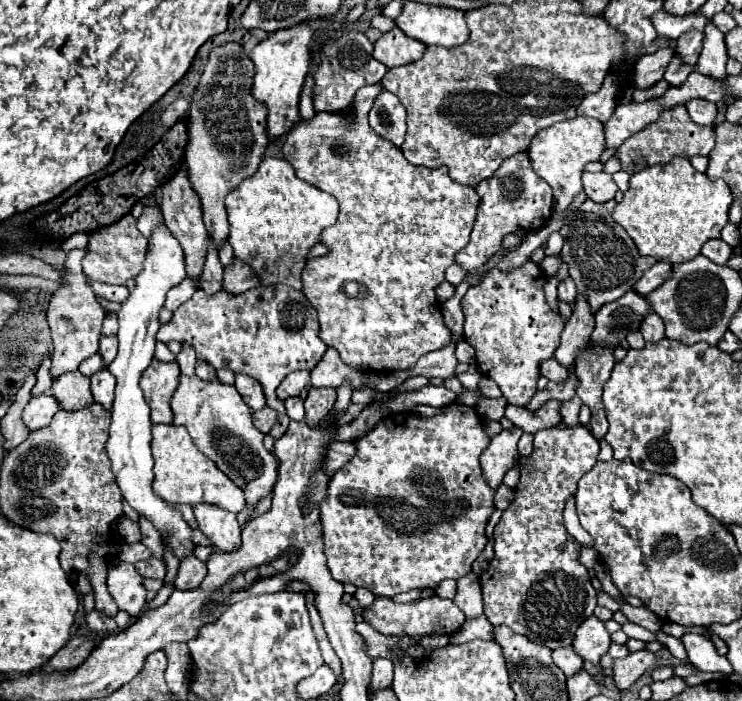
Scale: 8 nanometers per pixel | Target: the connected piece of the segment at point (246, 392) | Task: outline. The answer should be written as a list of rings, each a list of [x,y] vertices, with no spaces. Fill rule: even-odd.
[[[237,374],[235,376],[235,388],[237,392],[241,394],[243,402],[251,408],[251,410],[261,410],[265,406],[265,392],[263,392],[263,386],[251,378],[251,376],[245,376],[245,374]]]

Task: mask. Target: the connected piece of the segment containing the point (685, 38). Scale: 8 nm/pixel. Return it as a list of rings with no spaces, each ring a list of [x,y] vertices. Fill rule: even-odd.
[[[687,32],[683,34],[677,42],[675,42],[675,52],[677,56],[685,62],[685,64],[695,64],[701,53],[701,40],[703,34],[701,32]]]

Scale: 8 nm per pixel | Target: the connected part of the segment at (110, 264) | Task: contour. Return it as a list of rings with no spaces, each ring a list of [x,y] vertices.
[[[133,214],[123,216],[119,222],[99,228],[89,236],[87,252],[83,258],[83,272],[103,284],[125,284],[129,278],[135,278],[143,270],[143,260],[147,254],[147,240],[137,230],[137,220]]]

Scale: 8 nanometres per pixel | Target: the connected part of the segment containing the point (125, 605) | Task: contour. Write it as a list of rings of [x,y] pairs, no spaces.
[[[115,560],[109,566],[107,588],[119,610],[125,610],[129,616],[139,616],[145,608],[145,588],[141,586],[141,576],[133,564]]]

